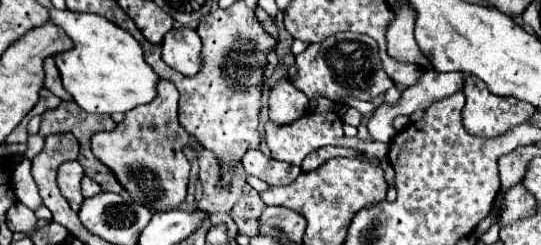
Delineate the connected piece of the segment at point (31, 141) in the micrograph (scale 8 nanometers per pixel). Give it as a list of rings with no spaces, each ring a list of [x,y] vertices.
[[[35,133],[35,135],[29,135],[29,139],[27,139],[27,145],[29,145],[29,149],[27,149],[27,153],[23,155],[23,157],[29,157],[29,159],[33,159],[39,151],[41,151],[41,147],[43,147],[43,137],[39,137],[39,133]]]

